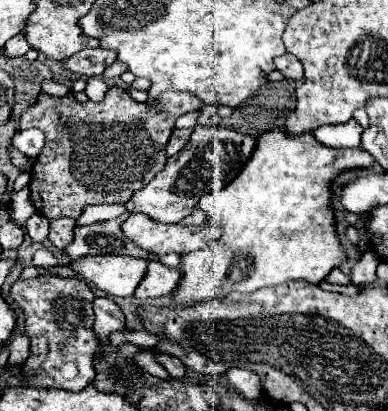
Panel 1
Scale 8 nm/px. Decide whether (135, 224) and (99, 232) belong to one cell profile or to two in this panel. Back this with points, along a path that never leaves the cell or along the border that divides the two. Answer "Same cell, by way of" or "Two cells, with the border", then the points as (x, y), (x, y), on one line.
Two cells, with the border (129, 214), (128, 219), (122, 223), (124, 235), (130, 241), (133, 241), (135, 246), (149, 252), (153, 251), (153, 254), (161, 255)

